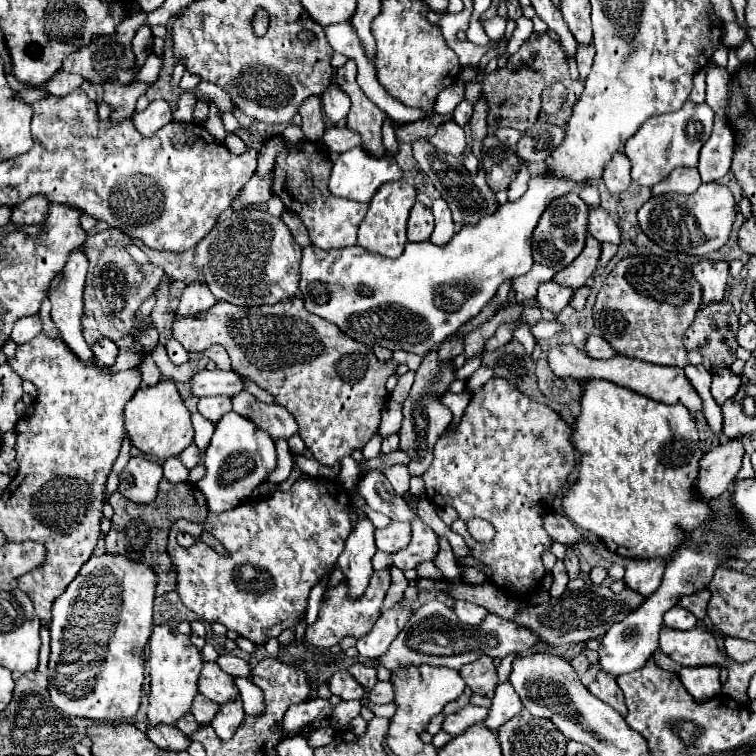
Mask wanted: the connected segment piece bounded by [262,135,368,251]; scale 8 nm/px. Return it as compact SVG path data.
M264 135L262 145L266 145L272 139L278 139L282 143L274 159L274 171L272 171L274 179L270 185L272 195L278 195L284 201L286 209L302 219L314 247L328 251L356 245L356 231L368 211L368 203L354 203L350 199L334 197L330 193L328 179L332 171L332 161L328 147L322 141L290 143L288 139L284 139L284 135Z

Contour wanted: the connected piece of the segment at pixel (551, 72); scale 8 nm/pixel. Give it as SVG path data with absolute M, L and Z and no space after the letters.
M532 33L504 67L494 69L484 77L482 91L490 101L490 127L512 127L518 131L530 129L534 123L550 123L564 127L572 115L572 105L582 93L584 83L572 79L562 47L546 33Z

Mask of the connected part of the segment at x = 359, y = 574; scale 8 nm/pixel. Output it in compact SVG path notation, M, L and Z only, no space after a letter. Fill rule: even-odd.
M358 517L346 539L346 547L338 557L338 567L344 571L350 597L354 599L368 587L368 579L372 575L372 557L376 553L374 531L376 527L368 517Z

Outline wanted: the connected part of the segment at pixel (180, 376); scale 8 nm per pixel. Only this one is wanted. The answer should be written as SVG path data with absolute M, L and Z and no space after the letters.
M162 345L154 347L152 351L152 359L156 363L156 367L160 369L162 377L164 379L170 379L170 381L190 381L194 371L202 371L208 363L208 359L196 359L196 361L186 361L184 365L174 365L168 355L166 355L166 349Z

